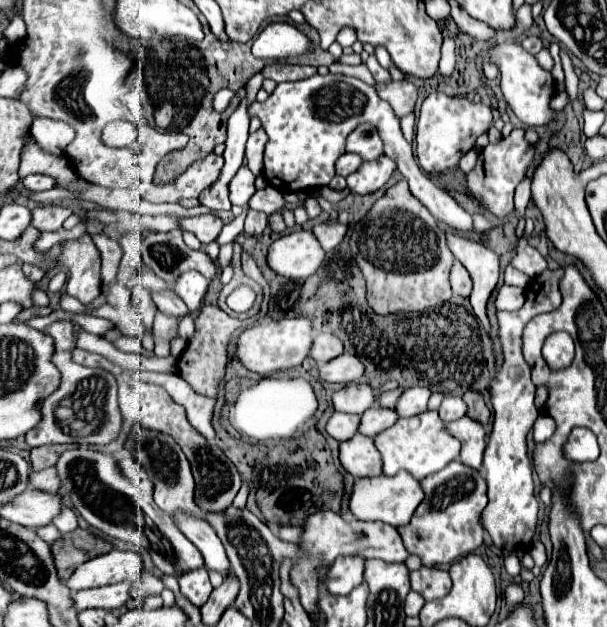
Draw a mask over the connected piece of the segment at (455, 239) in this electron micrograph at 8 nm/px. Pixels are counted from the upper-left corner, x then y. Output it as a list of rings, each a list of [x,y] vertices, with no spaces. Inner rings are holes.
[[[449,229],[445,233],[447,233],[447,243],[449,243],[451,253],[455,255],[455,259],[459,259],[463,263],[463,267],[469,271],[469,275],[473,279],[473,291],[469,297],[471,307],[489,331],[485,305],[499,281],[499,255],[495,251],[487,249],[481,241],[473,241],[473,239],[463,237]]]

